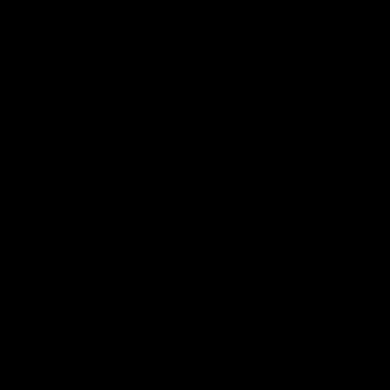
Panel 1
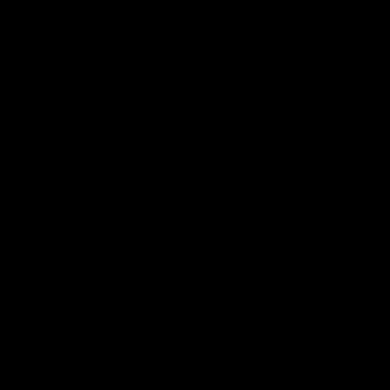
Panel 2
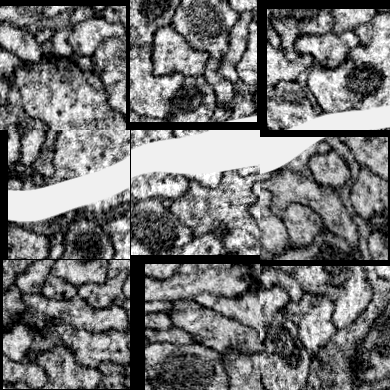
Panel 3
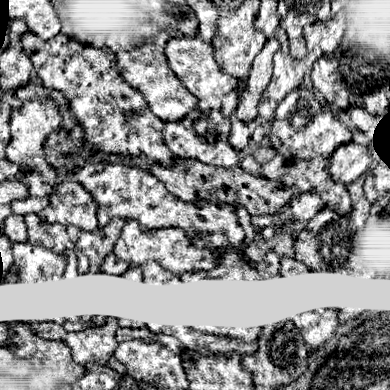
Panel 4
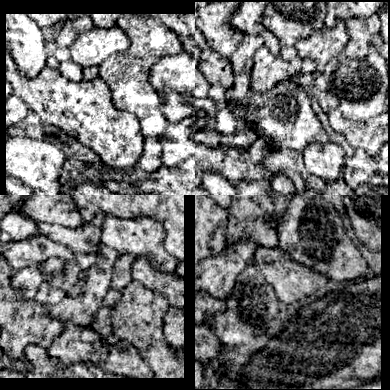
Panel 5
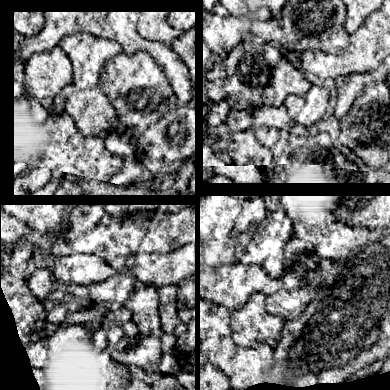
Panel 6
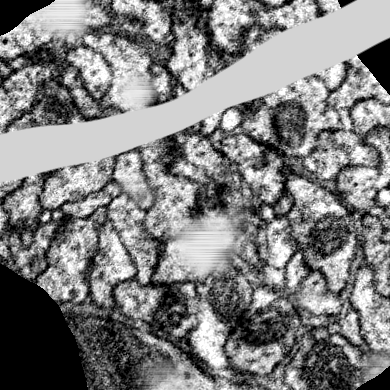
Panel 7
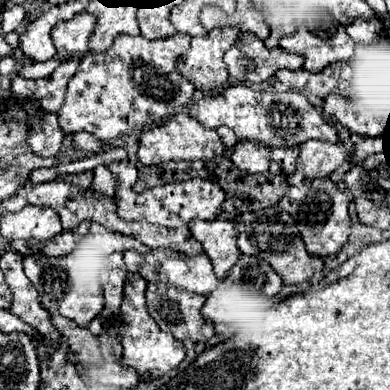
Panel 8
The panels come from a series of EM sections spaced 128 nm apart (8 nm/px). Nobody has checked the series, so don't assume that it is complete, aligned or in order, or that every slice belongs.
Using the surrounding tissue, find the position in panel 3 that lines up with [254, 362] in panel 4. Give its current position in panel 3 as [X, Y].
[260, 350]

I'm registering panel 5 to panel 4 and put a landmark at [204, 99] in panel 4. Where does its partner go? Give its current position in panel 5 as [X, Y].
[194, 106]

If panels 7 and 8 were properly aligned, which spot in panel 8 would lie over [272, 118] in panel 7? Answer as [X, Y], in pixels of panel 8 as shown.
[147, 101]

